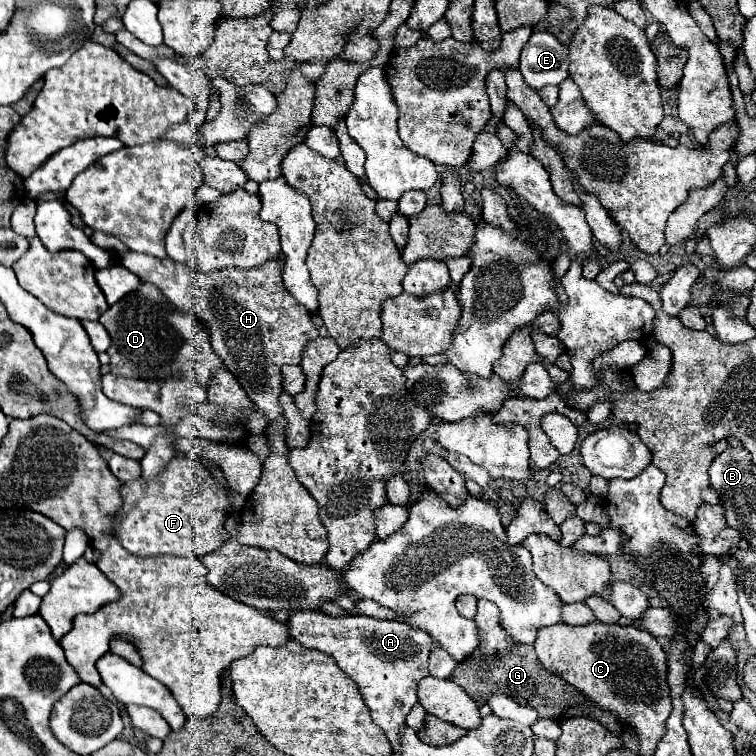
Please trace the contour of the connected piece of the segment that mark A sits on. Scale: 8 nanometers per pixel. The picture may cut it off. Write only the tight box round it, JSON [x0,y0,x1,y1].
[287,610,433,750]

